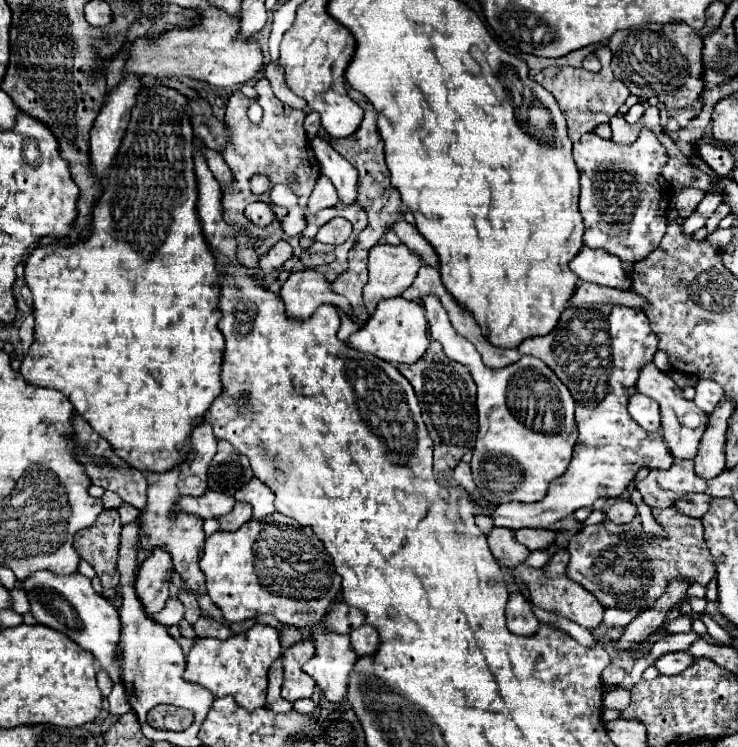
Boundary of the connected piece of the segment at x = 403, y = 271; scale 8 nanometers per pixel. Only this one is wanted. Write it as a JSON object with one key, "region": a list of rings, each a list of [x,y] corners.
{"region":[[[404,244],[374,246],[368,258],[370,276],[364,286],[366,310],[372,314],[380,300],[400,296],[414,282],[420,266],[420,256]]]}

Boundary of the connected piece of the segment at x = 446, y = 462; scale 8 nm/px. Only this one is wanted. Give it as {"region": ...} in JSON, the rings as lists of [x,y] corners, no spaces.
{"region":[[[430,342],[428,352],[420,362],[410,366],[398,366],[400,374],[414,386],[418,402],[422,406],[422,418],[428,428],[430,438],[434,440],[434,470],[444,474],[452,472],[460,462],[462,454],[472,450],[478,430],[476,414],[476,384],[470,376],[470,370],[462,364],[452,362],[438,342]]]}

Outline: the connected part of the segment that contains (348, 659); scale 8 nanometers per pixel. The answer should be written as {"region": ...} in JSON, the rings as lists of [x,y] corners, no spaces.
{"region":[[[324,620],[312,628],[312,638],[316,642],[316,654],[302,666],[302,670],[316,680],[330,702],[342,702],[348,674],[358,656],[352,654],[348,636],[328,630]]]}

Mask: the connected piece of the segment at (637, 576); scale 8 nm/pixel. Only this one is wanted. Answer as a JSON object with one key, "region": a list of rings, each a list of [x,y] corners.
{"region":[[[676,508],[652,510],[652,514],[666,532],[666,538],[656,538],[654,542],[648,542],[648,536],[634,536],[628,540],[610,534],[604,524],[584,526],[568,544],[570,562],[566,566],[566,576],[592,592],[604,608],[620,610],[650,608],[676,576],[688,576],[690,580],[694,580],[694,576],[706,576],[706,582],[712,580],[716,566],[702,538],[702,522],[680,514]]]}

